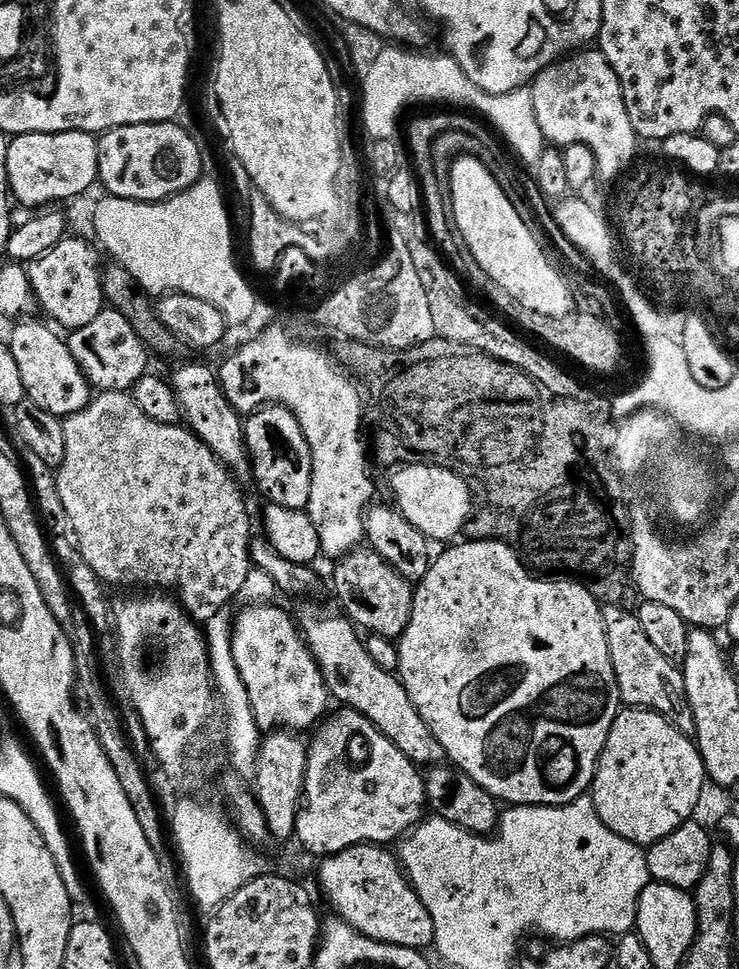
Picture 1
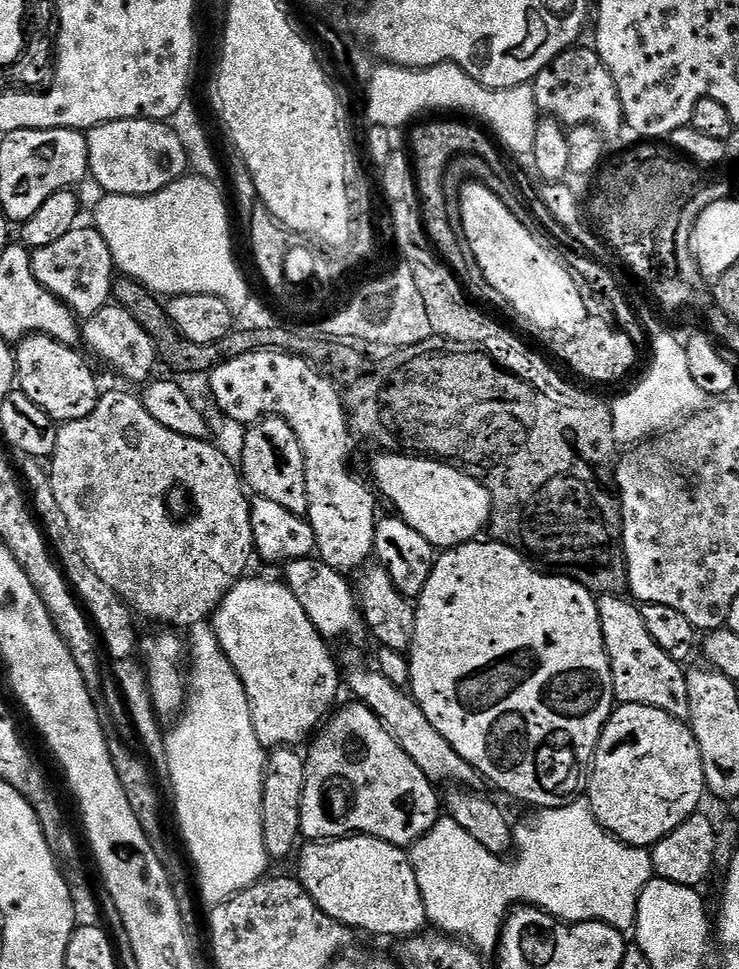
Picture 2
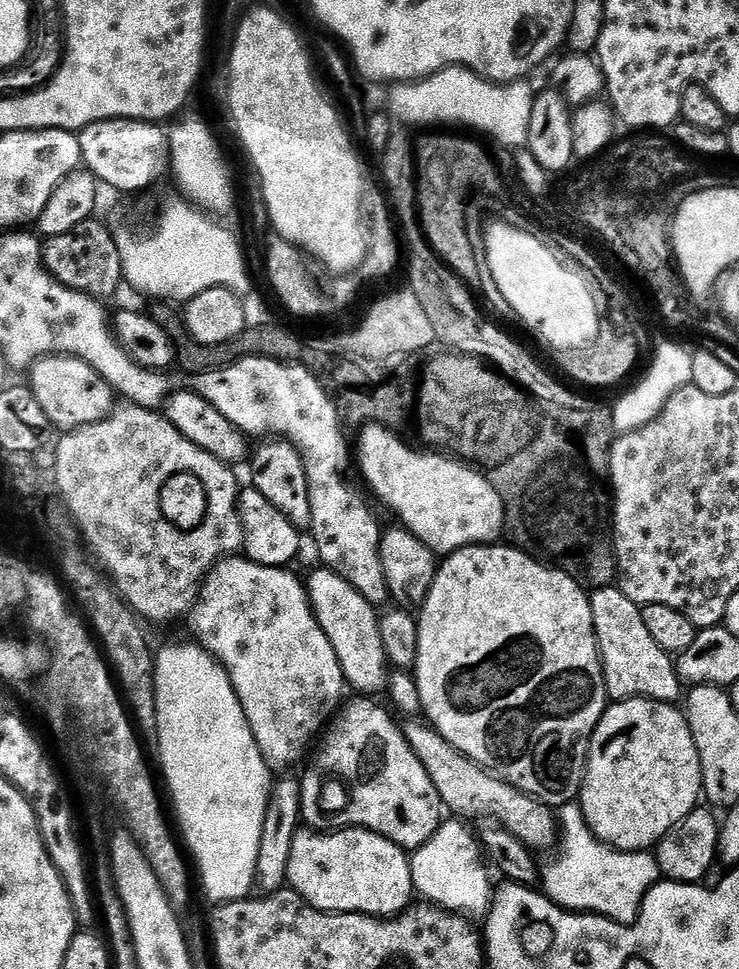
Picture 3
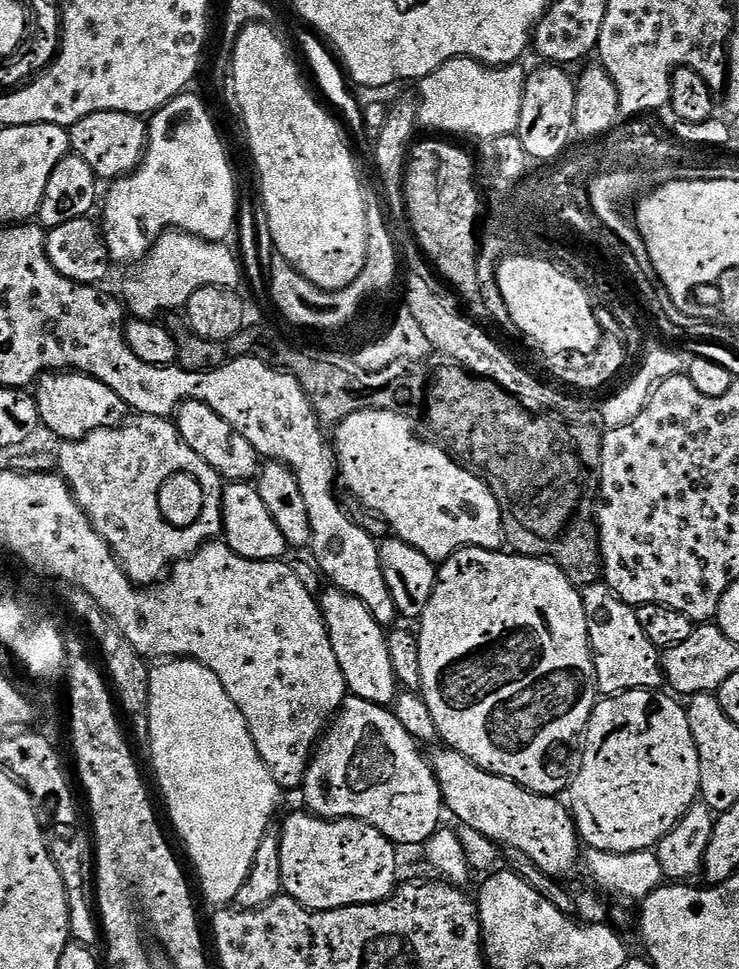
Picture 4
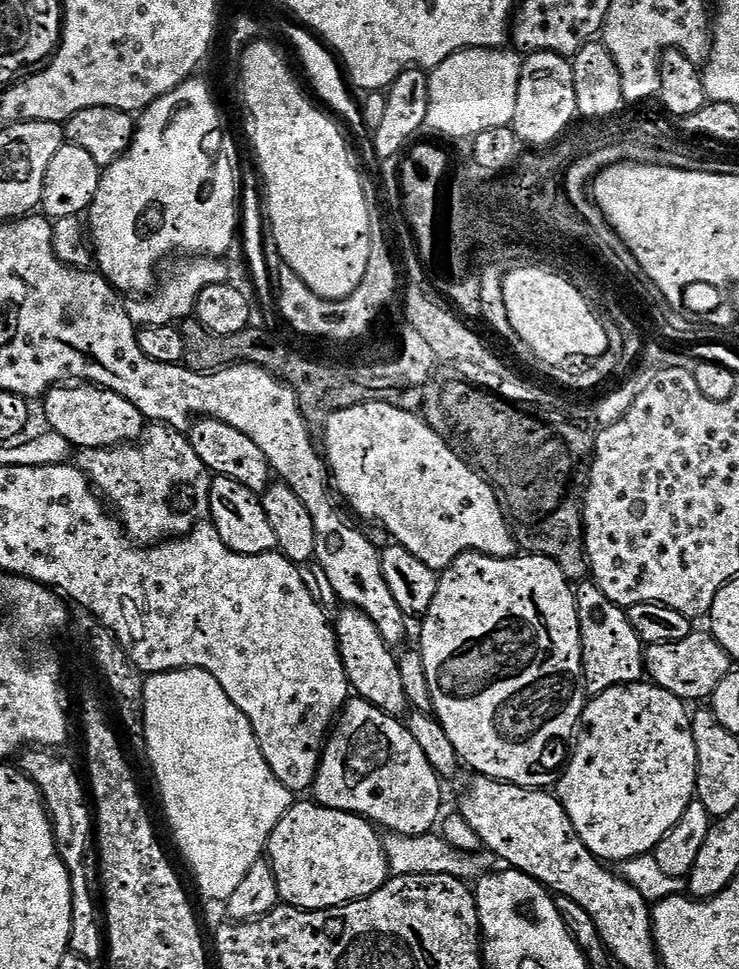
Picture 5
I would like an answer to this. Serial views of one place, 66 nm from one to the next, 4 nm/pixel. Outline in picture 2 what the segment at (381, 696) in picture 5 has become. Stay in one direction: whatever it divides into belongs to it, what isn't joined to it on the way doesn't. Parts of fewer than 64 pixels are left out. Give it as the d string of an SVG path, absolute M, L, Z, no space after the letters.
M315 555L288 561L283 565L282 572L283 583L288 585L294 598L298 598L302 610L306 610L310 622L314 622L314 626L325 640L335 642L365 639L364 616L356 605L356 593L345 573L334 570L326 561Z

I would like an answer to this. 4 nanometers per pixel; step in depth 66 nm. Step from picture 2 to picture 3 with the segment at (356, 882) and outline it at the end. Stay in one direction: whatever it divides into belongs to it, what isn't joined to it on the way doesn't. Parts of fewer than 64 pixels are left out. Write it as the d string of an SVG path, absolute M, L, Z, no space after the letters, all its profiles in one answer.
M307 826L301 827L296 833L294 844L290 846L290 866L288 867L287 887L293 888L297 894L305 900L311 908L317 908L319 912L357 912L367 916L391 918L400 915L413 903L414 889L412 887L412 862L409 853L398 847L390 838L386 838L377 832L371 832L365 828L338 828L335 830L317 830Z

